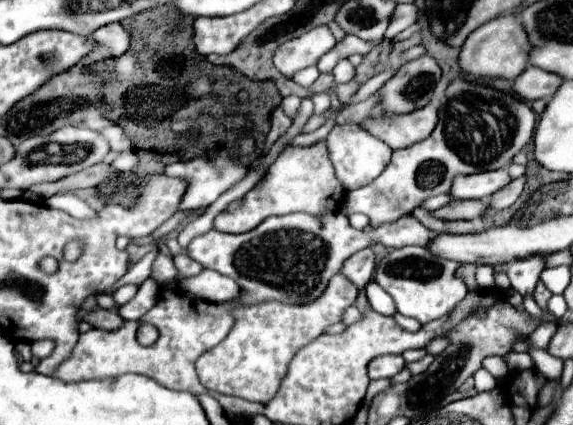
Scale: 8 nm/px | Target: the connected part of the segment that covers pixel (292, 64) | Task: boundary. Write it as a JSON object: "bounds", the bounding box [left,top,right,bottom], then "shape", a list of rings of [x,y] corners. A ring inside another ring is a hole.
{"bounds":[273,25,333,77],"shape":[[[321,25],[303,37],[291,39],[279,47],[273,55],[275,67],[283,77],[293,77],[299,69],[317,65],[317,59],[333,47],[333,33],[327,25]]]}

